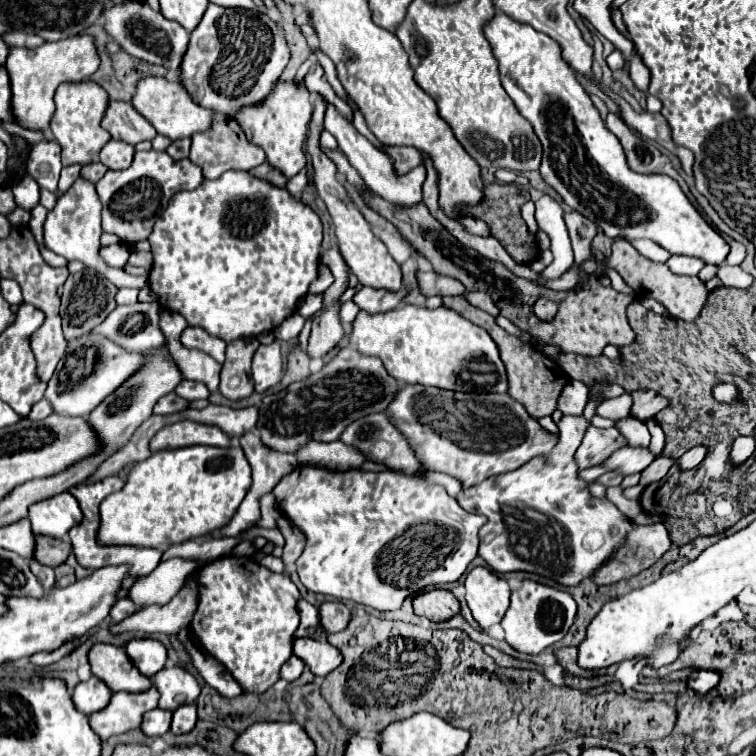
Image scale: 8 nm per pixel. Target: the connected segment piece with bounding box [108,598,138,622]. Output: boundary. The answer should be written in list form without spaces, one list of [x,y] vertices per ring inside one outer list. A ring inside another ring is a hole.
[[[120,598],[120,600],[116,600],[116,604],[112,606],[112,612],[108,614],[110,618],[112,618],[112,622],[120,622],[120,620],[124,620],[126,616],[130,616],[130,614],[134,614],[138,608],[128,600],[128,598]]]

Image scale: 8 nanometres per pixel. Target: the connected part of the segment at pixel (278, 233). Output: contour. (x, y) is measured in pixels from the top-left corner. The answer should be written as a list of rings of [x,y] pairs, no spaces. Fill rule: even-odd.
[[[228,170],[224,172],[220,178],[216,180],[204,180],[200,184],[200,188],[194,190],[184,190],[184,192],[176,192],[176,196],[172,196],[168,208],[162,212],[162,216],[156,220],[152,234],[148,236],[150,248],[152,248],[152,270],[150,270],[150,290],[154,292],[156,300],[160,302],[160,306],[164,310],[170,312],[178,312],[186,318],[188,326],[200,326],[204,328],[208,334],[212,336],[220,336],[226,344],[230,344],[232,340],[240,340],[240,338],[256,338],[262,332],[270,332],[276,326],[282,324],[282,320],[286,320],[292,312],[298,310],[300,300],[308,294],[310,284],[316,280],[318,276],[318,262],[320,262],[320,244],[322,244],[322,220],[318,218],[318,214],[304,204],[302,200],[294,198],[286,188],[276,188],[274,184],[268,184],[266,180],[256,180],[256,176],[252,176],[250,172],[240,172],[240,170]]]

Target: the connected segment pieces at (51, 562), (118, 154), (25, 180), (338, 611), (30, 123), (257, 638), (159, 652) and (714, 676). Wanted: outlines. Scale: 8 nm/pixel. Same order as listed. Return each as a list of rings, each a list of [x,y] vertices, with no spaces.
[[[36,536],[36,560],[46,566],[60,566],[66,562],[72,546],[68,540]]]
[[[110,140],[102,150],[100,150],[100,162],[108,170],[124,170],[130,168],[134,158],[134,148],[126,142],[116,142]]]
[[[28,174],[20,176],[16,184],[12,182],[12,192],[14,192],[16,204],[24,210],[32,210],[40,202],[40,186]]]
[[[324,602],[320,606],[320,622],[328,634],[340,632],[350,622],[350,610],[342,602]]]
[[[82,34],[68,40],[46,42],[40,48],[10,48],[6,70],[12,86],[12,114],[16,124],[30,130],[46,130],[54,114],[54,92],[60,82],[86,80],[100,66],[94,36]]]
[[[224,556],[214,562],[206,562],[194,572],[194,582],[198,586],[198,608],[190,624],[192,638],[226,666],[234,680],[242,684],[244,692],[266,692],[280,678],[280,666],[292,656],[292,638],[298,628],[296,604],[300,600],[296,584],[286,574],[270,572],[246,556]]]
[[[150,638],[132,640],[126,644],[126,652],[136,664],[136,668],[148,678],[152,678],[166,666],[166,648],[156,640]]]
[[[692,670],[690,678],[688,678],[688,688],[704,694],[704,692],[712,690],[718,682],[720,682],[720,672],[716,672],[716,670]]]

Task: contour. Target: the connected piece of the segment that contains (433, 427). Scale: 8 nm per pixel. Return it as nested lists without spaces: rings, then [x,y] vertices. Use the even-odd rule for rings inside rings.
[[[406,384],[394,396],[386,412],[392,424],[396,424],[396,428],[400,428],[404,438],[412,444],[412,450],[416,452],[416,458],[420,462],[430,470],[438,470],[454,476],[462,484],[462,488],[480,484],[490,476],[512,472],[536,456],[544,456],[548,460],[548,452],[552,452],[558,440],[558,434],[550,434],[548,430],[544,430],[536,418],[528,416],[524,404],[512,400],[512,396],[508,396],[506,392],[474,394],[474,392],[452,392],[422,384]]]

